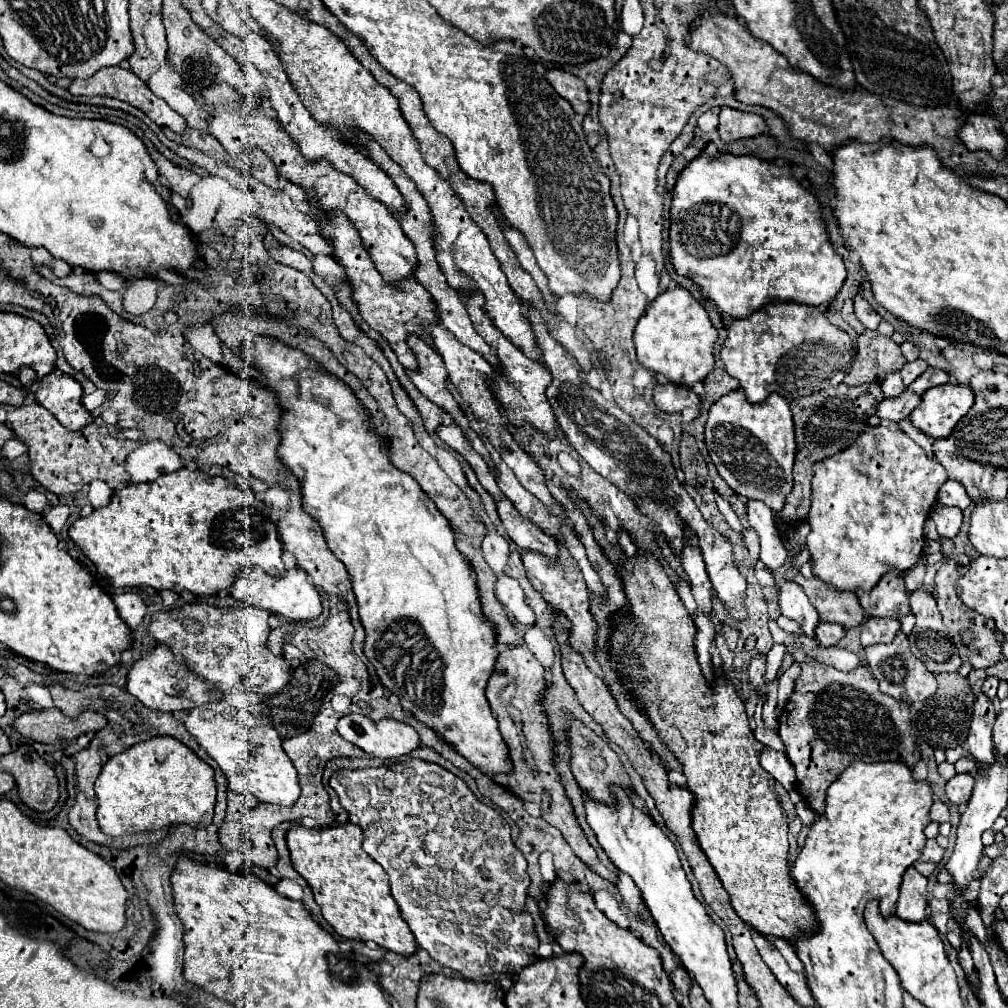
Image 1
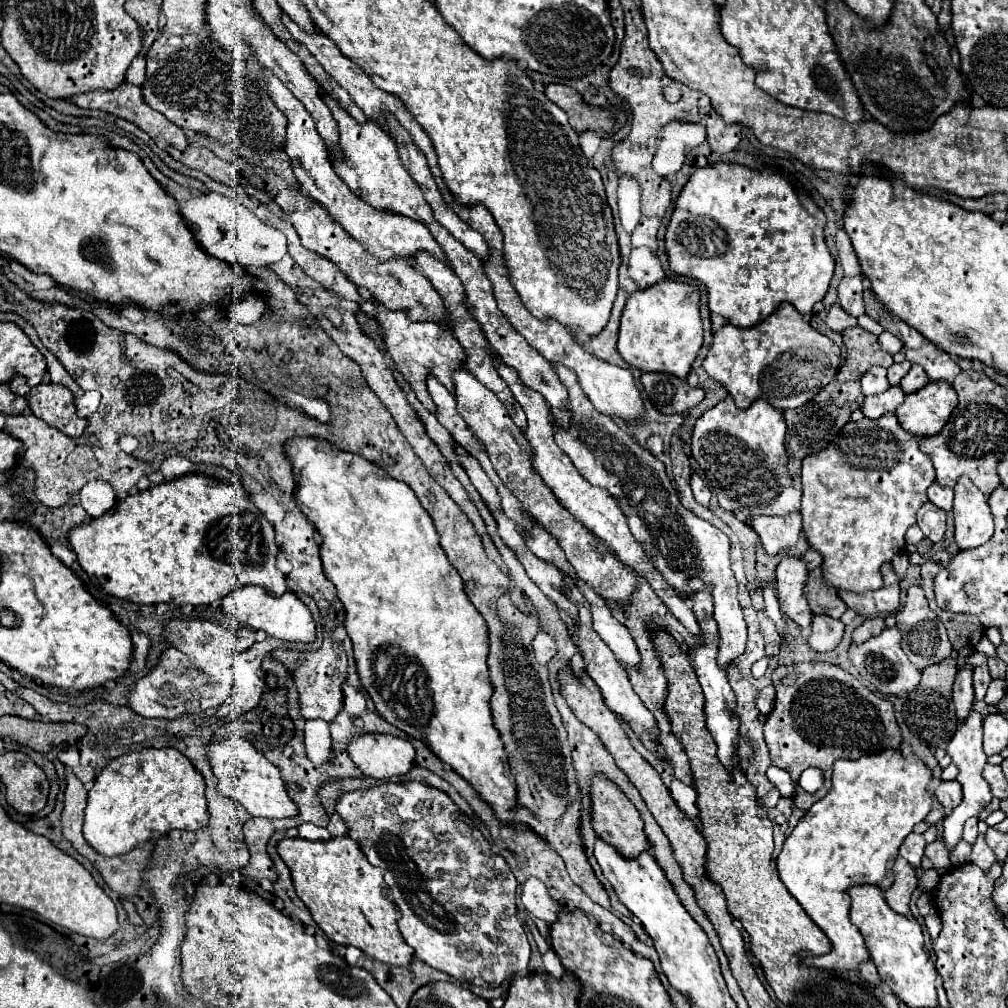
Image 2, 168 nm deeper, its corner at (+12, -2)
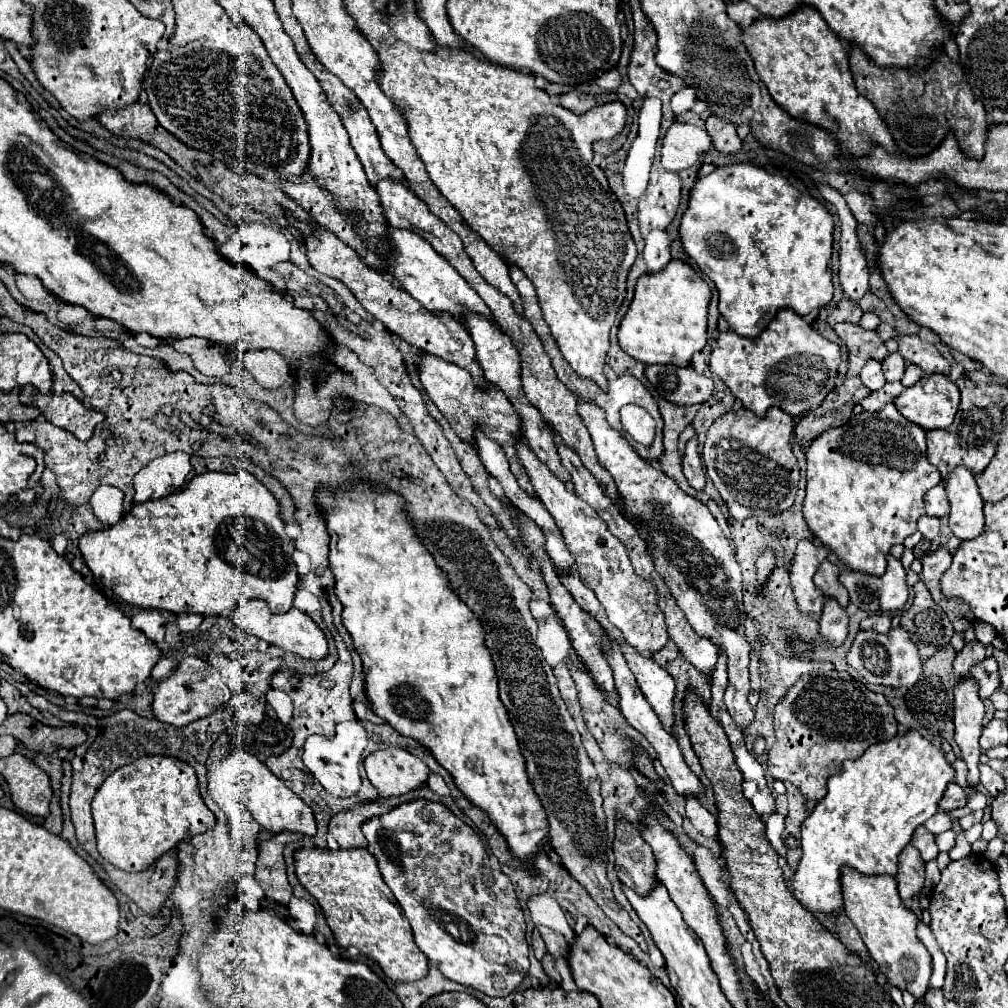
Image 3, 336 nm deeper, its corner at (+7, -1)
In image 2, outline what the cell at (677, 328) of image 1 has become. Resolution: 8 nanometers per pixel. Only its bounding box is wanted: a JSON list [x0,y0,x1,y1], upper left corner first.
[618,279,702,379]

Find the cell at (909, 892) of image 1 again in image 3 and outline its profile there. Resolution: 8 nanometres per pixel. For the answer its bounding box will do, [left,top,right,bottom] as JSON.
[897,846,925,904]

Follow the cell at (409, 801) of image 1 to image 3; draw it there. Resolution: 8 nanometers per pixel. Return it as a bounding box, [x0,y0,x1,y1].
[363,800,529,996]

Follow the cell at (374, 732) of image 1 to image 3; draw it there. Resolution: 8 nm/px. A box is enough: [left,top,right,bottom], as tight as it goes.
[363,750,429,796]

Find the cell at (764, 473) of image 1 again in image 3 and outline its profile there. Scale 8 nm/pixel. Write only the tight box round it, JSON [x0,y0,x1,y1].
[703,408,799,520]

